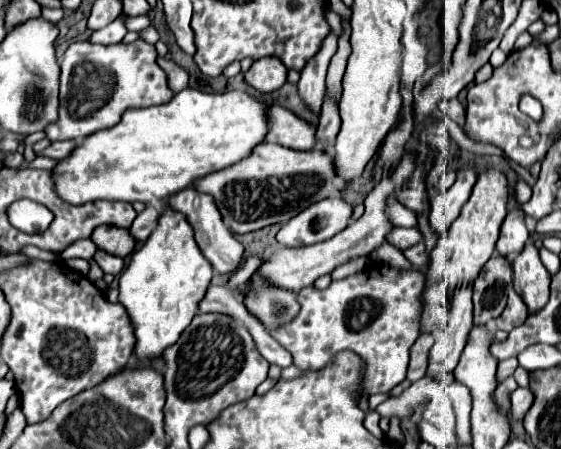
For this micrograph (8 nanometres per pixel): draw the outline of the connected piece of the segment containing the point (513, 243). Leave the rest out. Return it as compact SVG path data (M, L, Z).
M509 211L505 217L505 225L501 227L501 235L497 241L497 253L501 257L513 257L521 253L529 239L529 231L525 227L525 215L521 211Z

